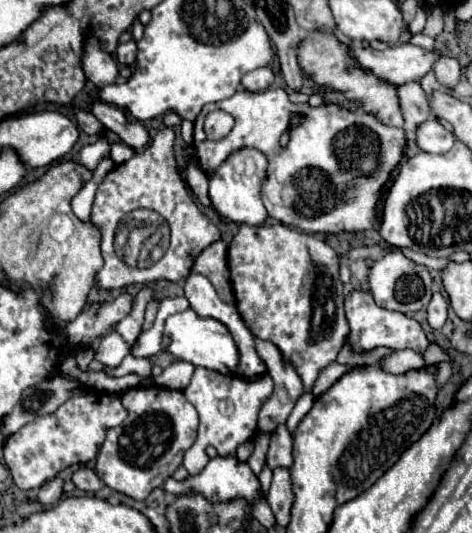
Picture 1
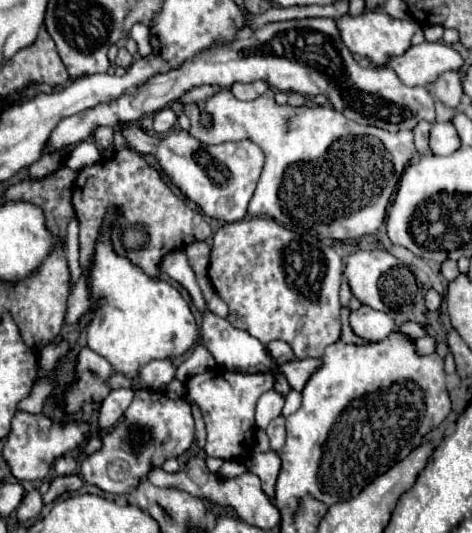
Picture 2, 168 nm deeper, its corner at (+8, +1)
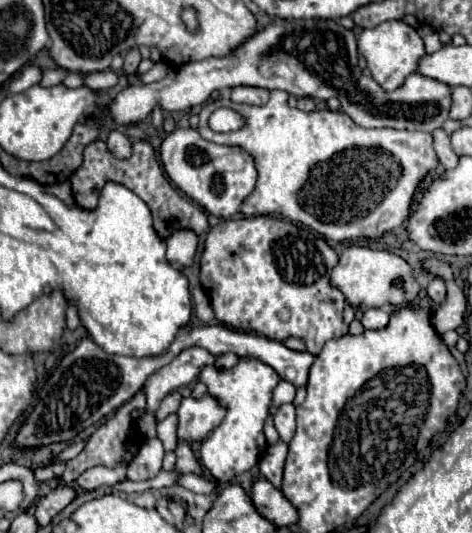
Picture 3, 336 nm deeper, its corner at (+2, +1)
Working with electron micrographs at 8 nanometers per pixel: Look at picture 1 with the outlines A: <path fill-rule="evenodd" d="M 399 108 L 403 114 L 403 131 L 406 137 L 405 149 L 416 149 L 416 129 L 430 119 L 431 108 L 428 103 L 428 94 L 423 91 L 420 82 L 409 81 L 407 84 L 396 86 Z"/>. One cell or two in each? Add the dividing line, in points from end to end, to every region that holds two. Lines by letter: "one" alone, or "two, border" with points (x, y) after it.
A: one

